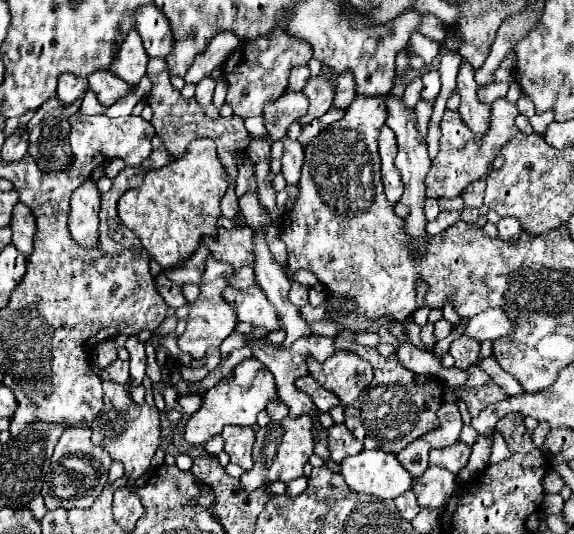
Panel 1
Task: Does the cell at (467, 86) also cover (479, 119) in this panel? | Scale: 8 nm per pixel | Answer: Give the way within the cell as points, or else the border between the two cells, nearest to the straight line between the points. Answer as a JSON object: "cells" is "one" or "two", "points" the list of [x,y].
{"cells":"one","points":[[471,103]]}

